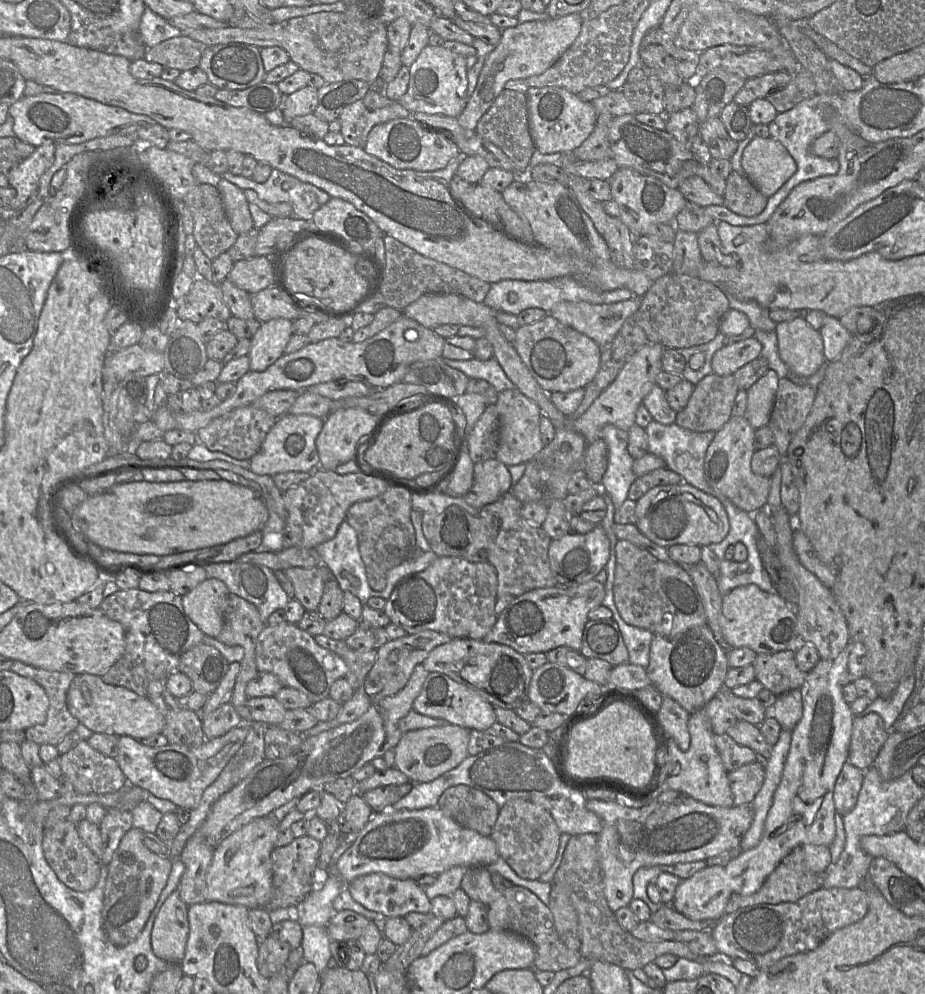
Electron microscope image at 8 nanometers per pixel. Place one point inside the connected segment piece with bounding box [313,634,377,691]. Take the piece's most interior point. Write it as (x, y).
(359, 662)

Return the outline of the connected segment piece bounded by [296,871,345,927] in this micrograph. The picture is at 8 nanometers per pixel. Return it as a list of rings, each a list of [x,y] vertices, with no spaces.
[[[327,871],[327,876],[319,878],[313,890],[296,906],[299,924],[327,926],[335,913],[333,901],[344,888],[342,879]]]

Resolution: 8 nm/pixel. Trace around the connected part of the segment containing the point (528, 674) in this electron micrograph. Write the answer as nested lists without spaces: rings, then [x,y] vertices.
[[[456,638],[432,649],[421,664],[428,672],[444,673],[468,687],[493,707],[513,710],[528,699],[533,670],[524,655],[507,645]]]

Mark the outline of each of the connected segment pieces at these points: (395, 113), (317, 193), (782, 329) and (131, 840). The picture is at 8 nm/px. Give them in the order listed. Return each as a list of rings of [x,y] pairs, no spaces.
[[[359,100],[342,111],[339,117],[340,133],[345,144],[364,149],[368,135],[376,125],[404,118],[412,118],[412,115],[399,102],[371,110]]]
[[[277,169],[272,170],[269,179],[263,184],[242,175],[235,176],[230,171],[221,177],[242,190],[253,190],[260,199],[268,203],[290,203],[293,207],[292,219],[312,221],[314,212],[331,199],[318,187]]]
[[[801,316],[777,323],[778,352],[788,369],[801,377],[815,374],[827,361],[819,332]]]
[[[132,827],[122,837],[118,848],[107,865],[103,906],[102,928],[108,941],[125,946],[137,938],[155,907],[165,887],[173,860],[150,851],[143,843],[144,832]]]

